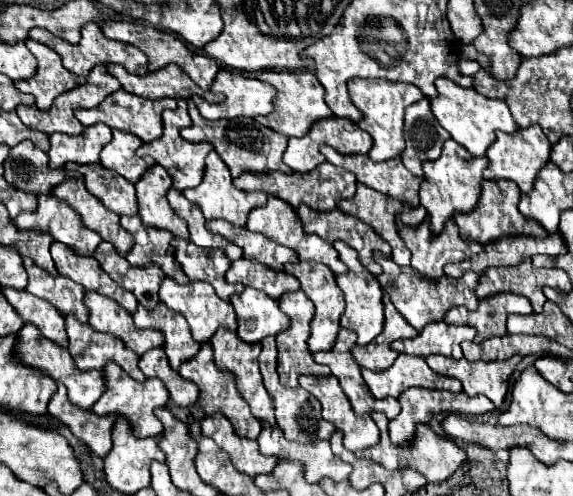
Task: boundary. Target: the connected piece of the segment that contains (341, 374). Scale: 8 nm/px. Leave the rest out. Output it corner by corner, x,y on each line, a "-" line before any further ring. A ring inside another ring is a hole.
343,328
337,336
335,348
329,352
317,352
313,354
313,358
315,362
331,368
331,374
341,382
355,414
367,416
371,412
383,412
389,420
393,420
401,412
401,406
395,398
385,398
383,402
375,402
375,398
371,398
371,392
367,390
367,384
361,376
361,368
351,356
351,348
355,346
355,342
355,332

